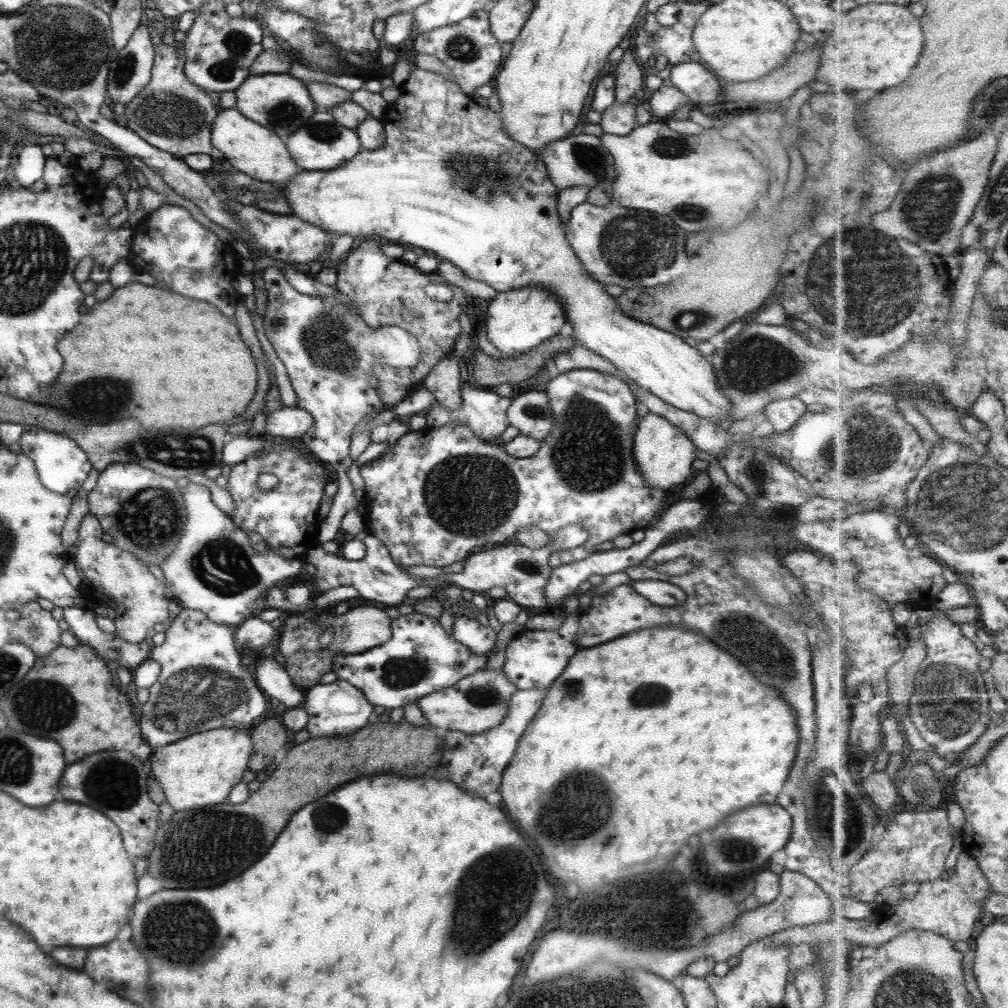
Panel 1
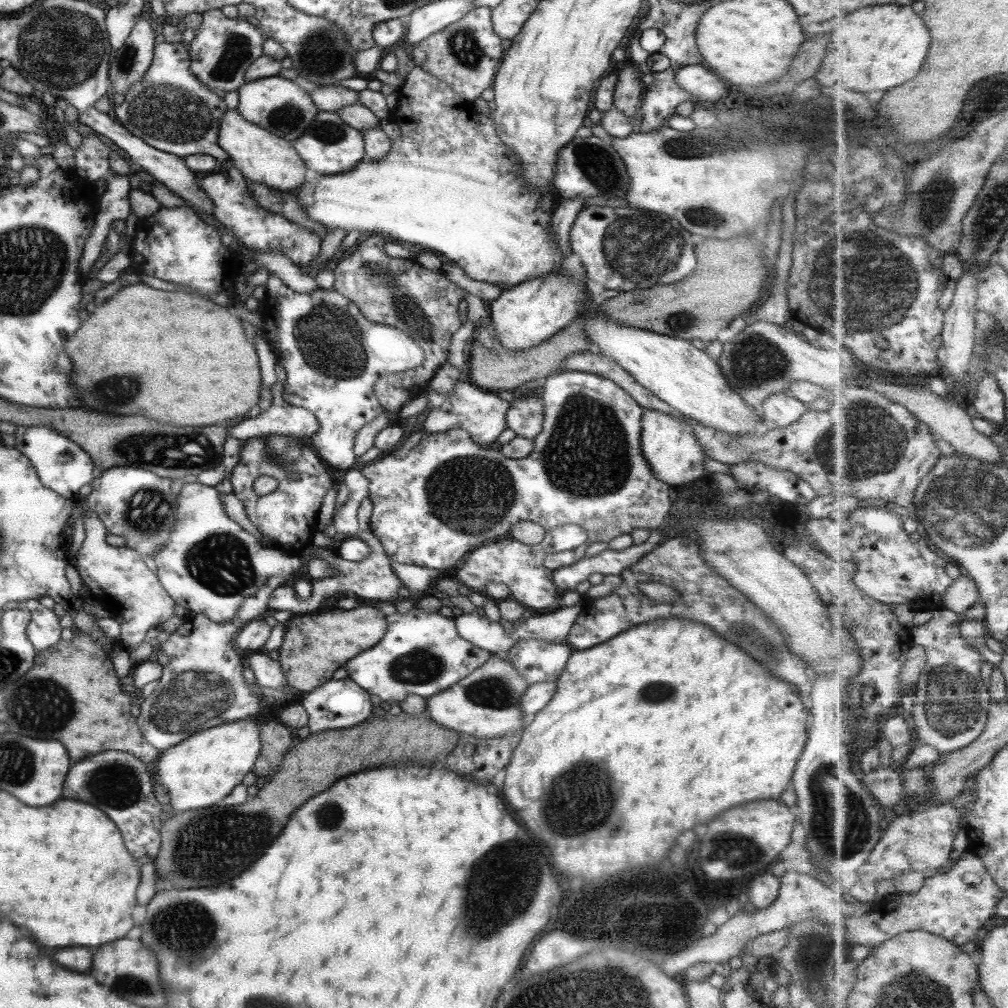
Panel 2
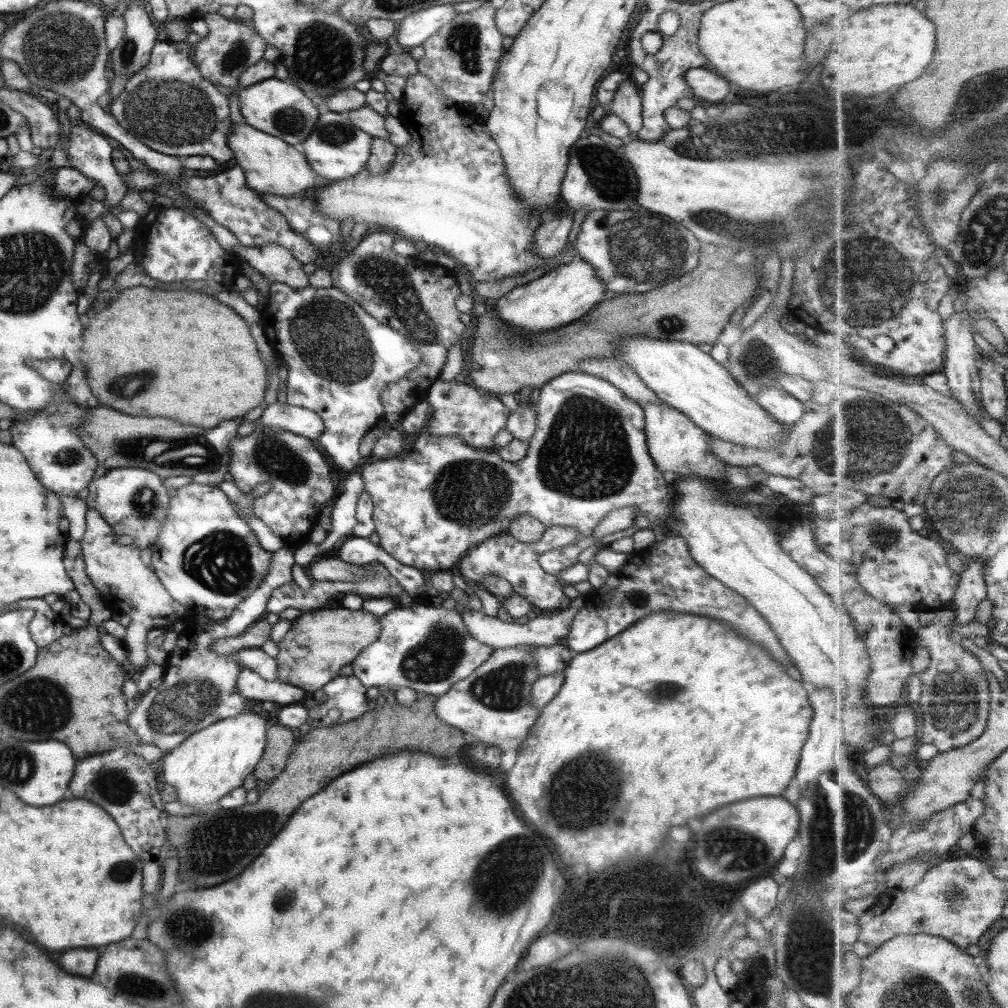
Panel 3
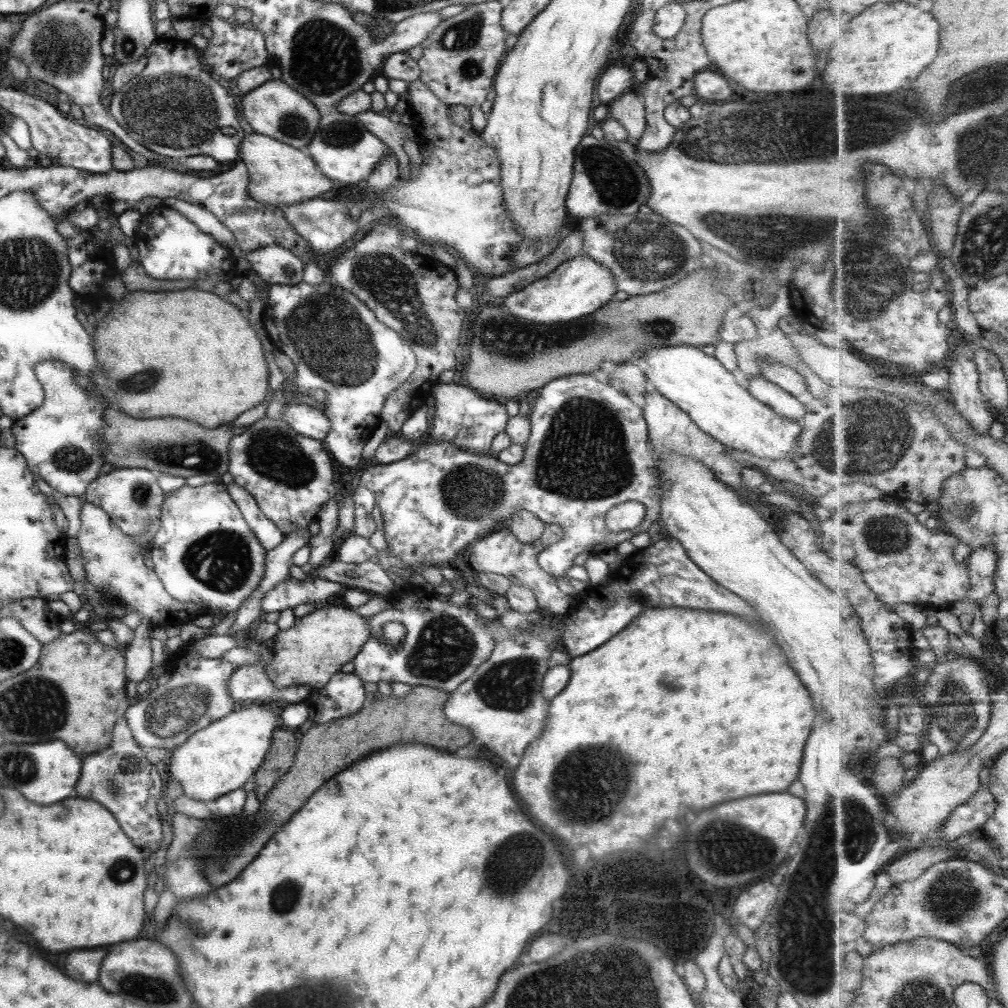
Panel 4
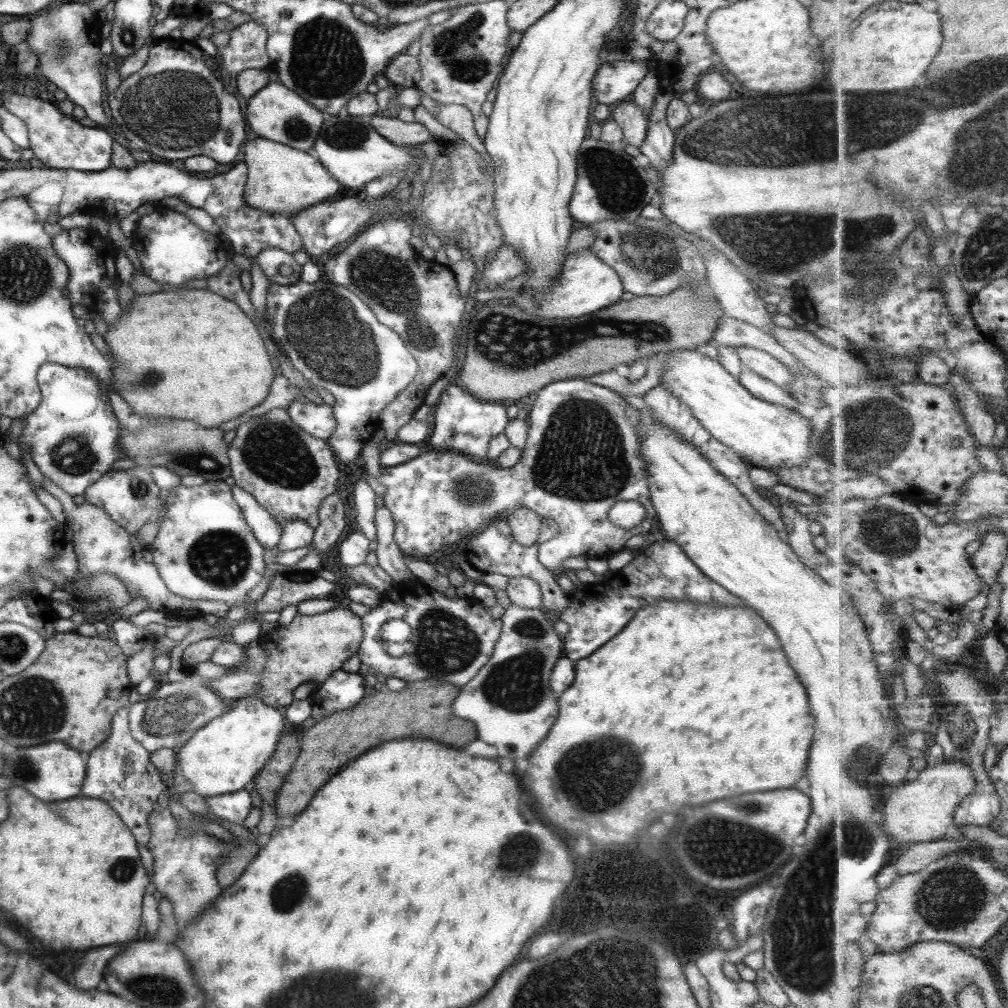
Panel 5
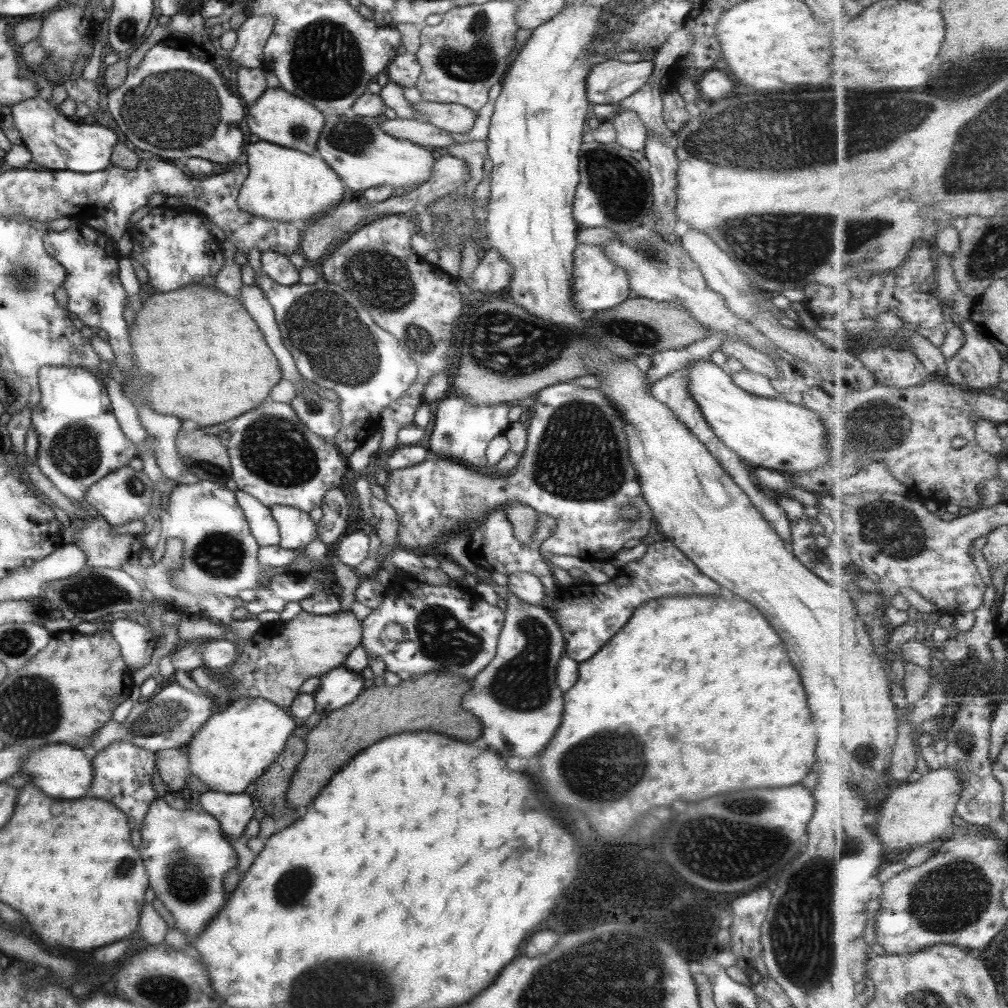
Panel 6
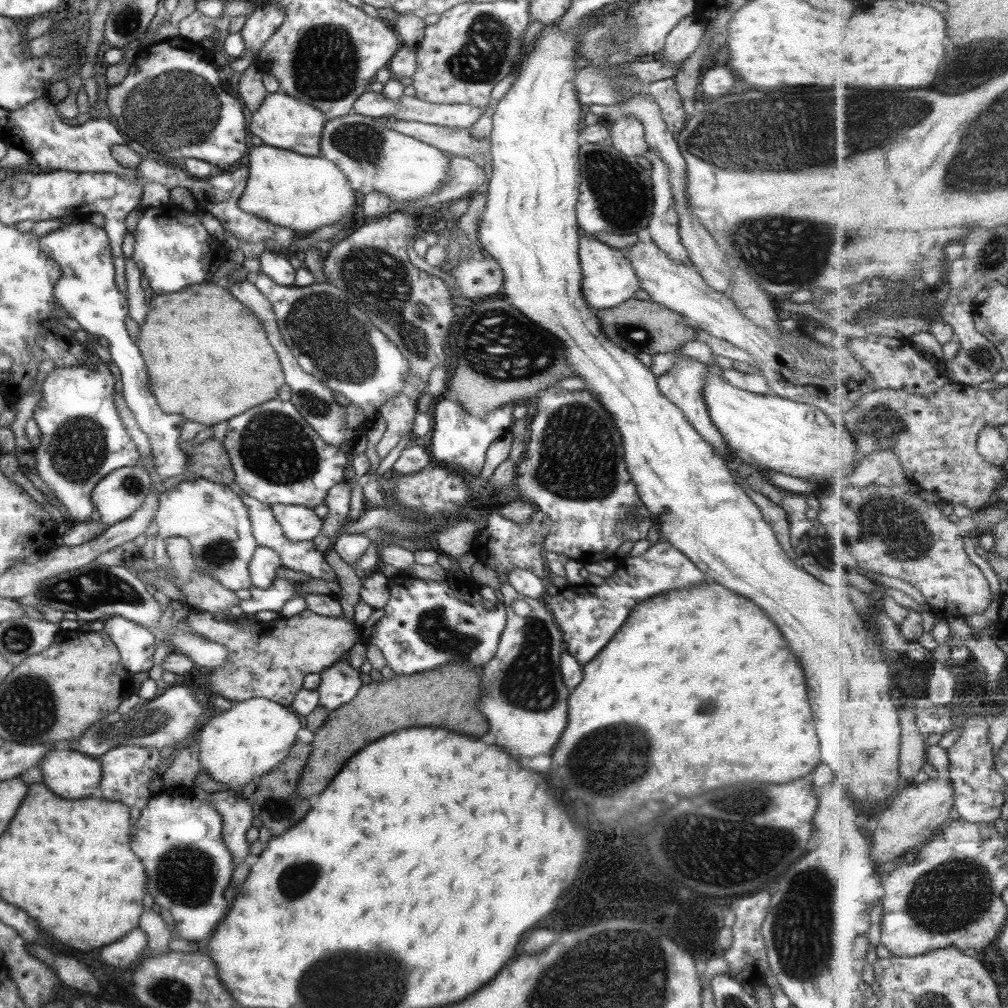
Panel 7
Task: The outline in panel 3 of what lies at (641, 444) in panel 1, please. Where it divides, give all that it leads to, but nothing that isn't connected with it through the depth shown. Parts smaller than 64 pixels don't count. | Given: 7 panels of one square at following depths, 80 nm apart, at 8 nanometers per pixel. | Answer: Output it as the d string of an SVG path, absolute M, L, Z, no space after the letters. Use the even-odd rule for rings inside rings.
M645 404L644 433L648 455L658 470L669 482L682 480L686 476L724 480L724 462L717 460L708 447L708 436L697 428L685 415L659 404Z

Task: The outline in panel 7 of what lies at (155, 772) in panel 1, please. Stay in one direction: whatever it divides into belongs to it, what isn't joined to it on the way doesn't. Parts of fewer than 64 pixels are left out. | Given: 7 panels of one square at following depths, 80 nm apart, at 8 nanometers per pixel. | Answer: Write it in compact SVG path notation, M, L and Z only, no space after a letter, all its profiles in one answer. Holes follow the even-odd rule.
M253 697L232 702L228 710L221 710L221 714L196 729L197 742L193 750L200 772L224 784L232 794L240 794L249 781L260 778L285 758L299 728L296 713L272 700Z

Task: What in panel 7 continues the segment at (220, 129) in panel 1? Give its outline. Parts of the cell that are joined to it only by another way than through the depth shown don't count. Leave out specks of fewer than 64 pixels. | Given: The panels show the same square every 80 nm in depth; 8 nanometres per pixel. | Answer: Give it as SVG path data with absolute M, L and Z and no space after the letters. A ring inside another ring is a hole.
M261 144L249 148L247 154L248 177L237 207L247 214L277 226L299 232L300 237L310 235L323 225L336 224L353 214L355 198L341 171L319 156L301 156Z

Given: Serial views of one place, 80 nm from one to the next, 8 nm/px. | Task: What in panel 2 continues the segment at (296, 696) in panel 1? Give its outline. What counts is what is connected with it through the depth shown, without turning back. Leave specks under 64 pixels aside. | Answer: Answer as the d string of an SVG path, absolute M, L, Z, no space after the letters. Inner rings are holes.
M265 652L242 654L242 658L247 668L254 674L255 683L261 688L270 688L275 692L278 688L286 686L280 664L276 660L269 659Z

